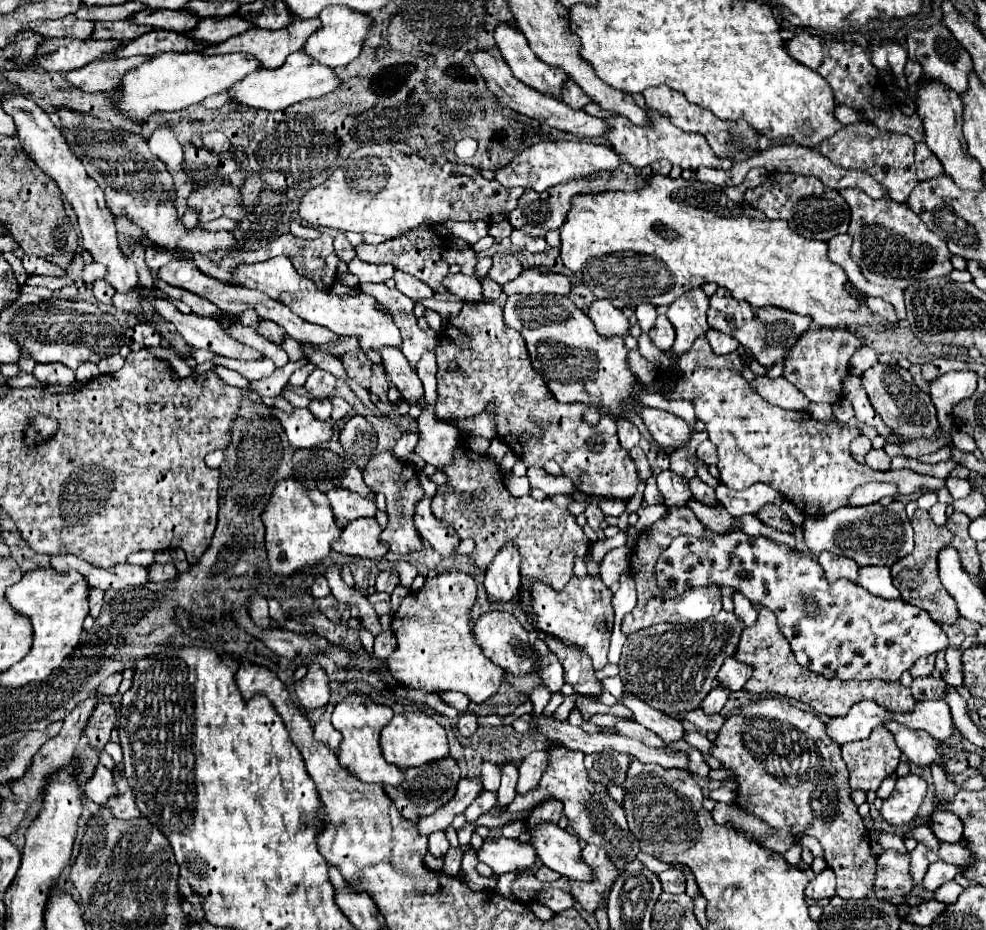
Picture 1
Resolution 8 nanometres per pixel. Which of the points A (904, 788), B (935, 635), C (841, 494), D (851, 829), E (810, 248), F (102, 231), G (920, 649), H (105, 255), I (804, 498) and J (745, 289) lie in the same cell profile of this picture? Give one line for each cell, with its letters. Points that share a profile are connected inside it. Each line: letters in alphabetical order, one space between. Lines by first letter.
A
B G
C I
D
E J
F H

